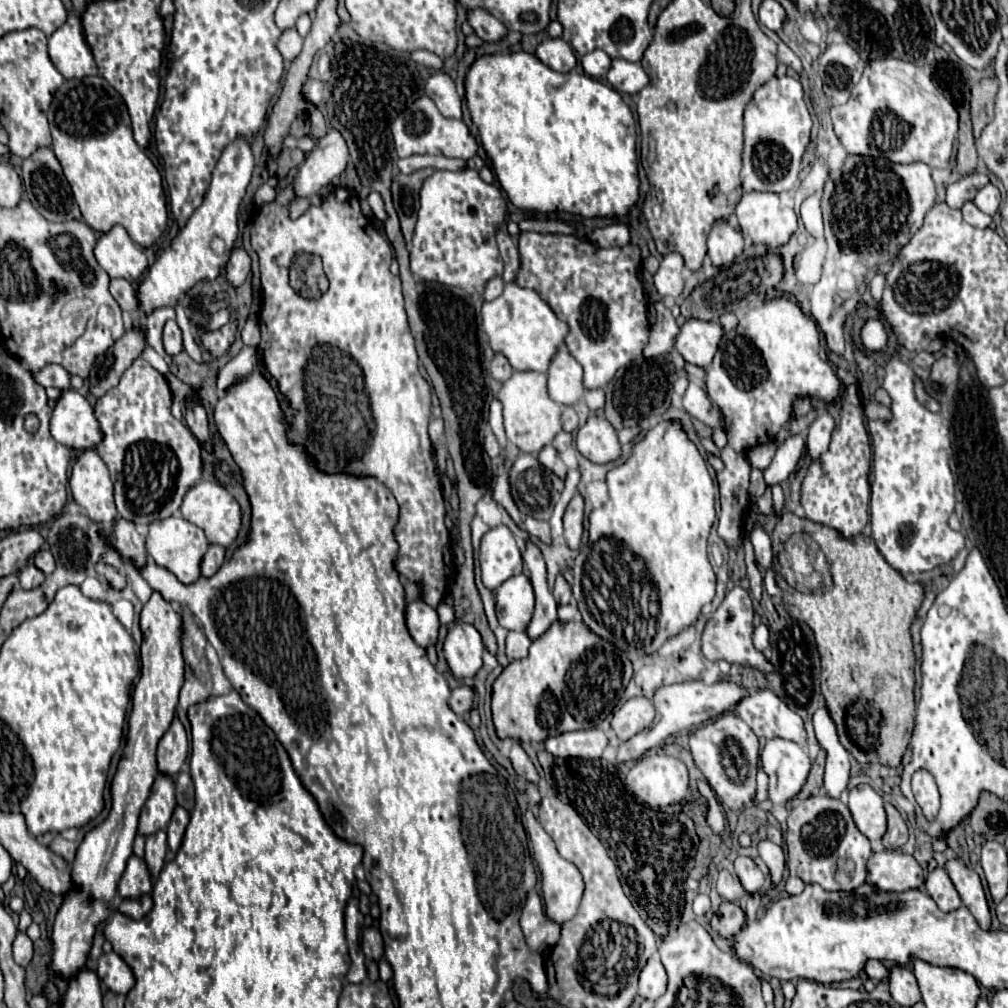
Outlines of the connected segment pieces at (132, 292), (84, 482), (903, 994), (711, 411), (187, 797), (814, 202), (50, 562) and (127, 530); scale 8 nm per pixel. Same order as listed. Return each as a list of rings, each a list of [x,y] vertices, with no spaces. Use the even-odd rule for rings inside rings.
[[[112,279],[110,281],[110,293],[112,293],[112,297],[116,299],[116,303],[120,305],[122,311],[128,311],[128,313],[138,311],[140,301],[138,301],[138,295],[136,295],[136,289],[126,279]]]
[[[94,449],[84,451],[76,459],[70,475],[70,489],[74,501],[86,509],[90,521],[112,523],[116,519],[110,473]]]
[[[898,965],[892,967],[888,983],[890,983],[890,995],[898,1005],[912,1007],[914,1003],[920,1001],[918,981],[916,981],[914,973],[908,971],[906,967],[898,967]]]
[[[690,381],[690,387],[688,387],[686,395],[684,395],[684,409],[686,409],[692,417],[696,417],[698,421],[702,421],[704,425],[724,429],[722,415],[720,415],[718,407],[710,403],[706,391],[704,391],[700,385],[696,385],[694,381]]]
[[[184,767],[174,779],[176,779],[176,801],[178,801],[178,805],[184,807],[186,811],[192,811],[194,809],[194,783],[192,783],[188,769]]]
[[[810,195],[800,205],[800,219],[812,237],[822,237],[822,211],[820,195]]]
[[[40,549],[36,555],[34,555],[34,565],[38,567],[38,569],[42,569],[46,575],[50,575],[52,571],[54,571],[54,557],[52,557],[52,553],[48,551],[48,549]]]
[[[116,519],[114,525],[116,525],[116,529],[114,529],[116,549],[120,551],[122,559],[132,561],[134,569],[140,571],[148,563],[148,553],[146,553],[144,539],[140,539],[134,523],[130,523],[126,519]]]

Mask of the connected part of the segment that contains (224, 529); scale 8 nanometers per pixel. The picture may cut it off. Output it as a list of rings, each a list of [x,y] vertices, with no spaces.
[[[200,481],[198,485],[194,485],[186,497],[184,497],[184,503],[182,503],[182,515],[198,525],[210,543],[216,543],[216,545],[224,545],[228,547],[230,543],[234,543],[234,539],[238,537],[240,533],[240,525],[242,525],[242,509],[238,505],[238,501],[218,483],[210,483],[210,481]]]

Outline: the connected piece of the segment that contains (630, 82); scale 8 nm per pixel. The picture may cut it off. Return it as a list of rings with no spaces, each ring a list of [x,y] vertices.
[[[612,59],[612,67],[608,71],[608,83],[620,91],[634,95],[648,85],[648,75],[640,63],[630,63],[626,59]]]

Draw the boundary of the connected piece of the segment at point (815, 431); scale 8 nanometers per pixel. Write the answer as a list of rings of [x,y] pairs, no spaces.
[[[824,411],[820,413],[814,423],[808,427],[808,435],[806,435],[806,453],[810,455],[812,461],[818,459],[818,455],[822,455],[826,451],[826,447],[830,445],[830,435],[836,427],[836,421]]]

